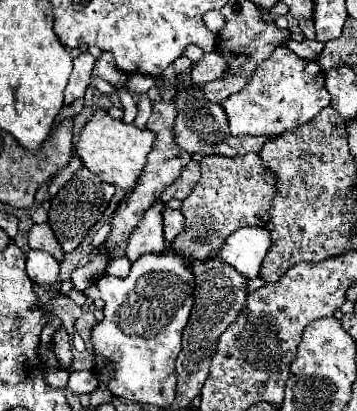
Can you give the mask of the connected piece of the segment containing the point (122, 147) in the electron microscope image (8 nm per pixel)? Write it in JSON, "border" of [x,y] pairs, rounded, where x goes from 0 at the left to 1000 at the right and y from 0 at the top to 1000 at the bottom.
{"border":[[[275,265],[258,294],[230,314],[218,348],[218,382],[241,406],[252,406],[252,416],[286,431],[286,440],[342,460],[375,460],[387,426],[409,401],[409,377],[420,372],[431,338],[437,333],[420,314],[392,314],[375,299],[314,290],[297,265]]]}

